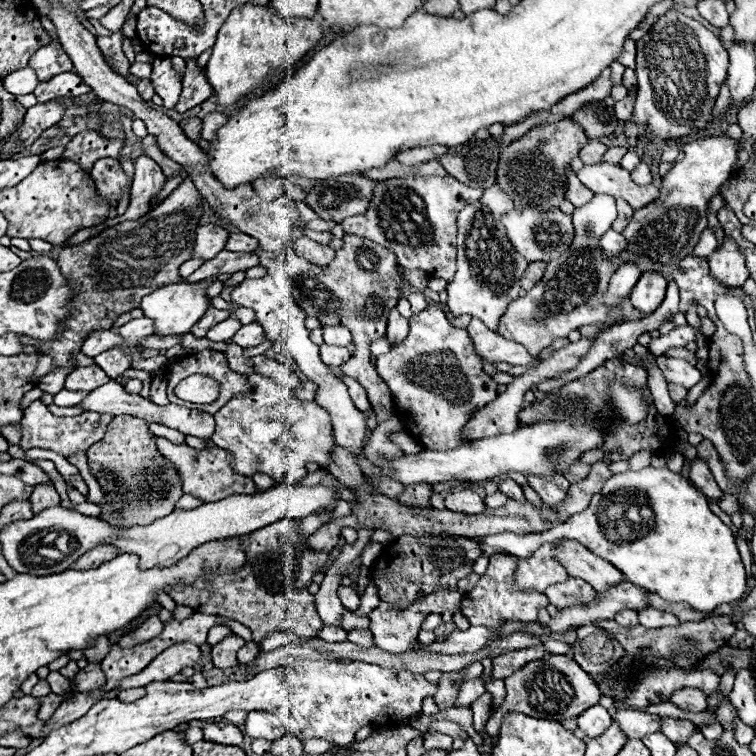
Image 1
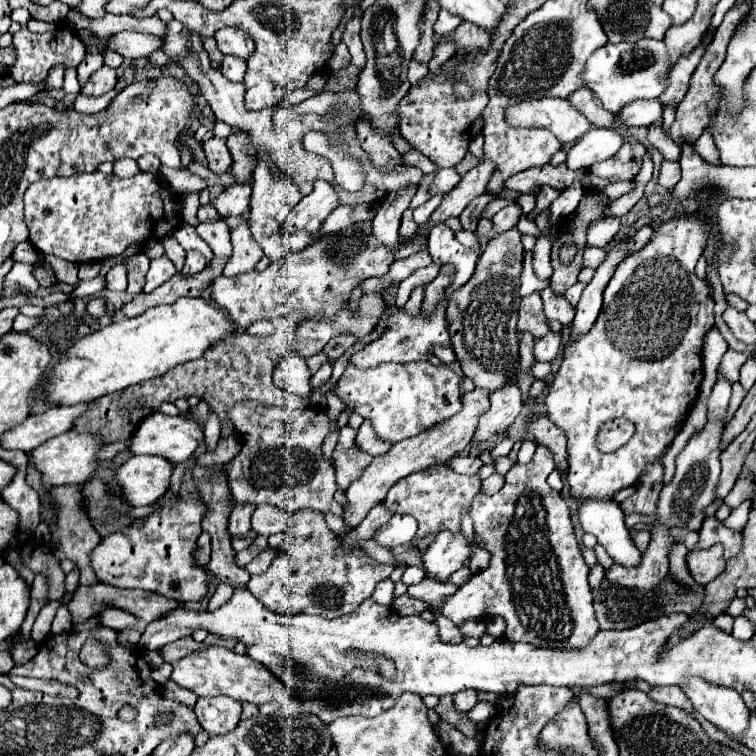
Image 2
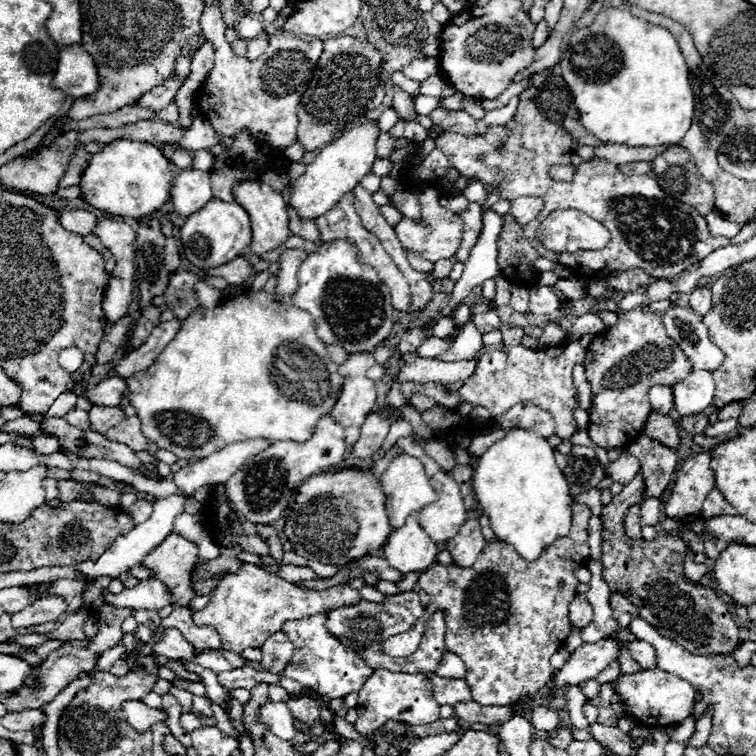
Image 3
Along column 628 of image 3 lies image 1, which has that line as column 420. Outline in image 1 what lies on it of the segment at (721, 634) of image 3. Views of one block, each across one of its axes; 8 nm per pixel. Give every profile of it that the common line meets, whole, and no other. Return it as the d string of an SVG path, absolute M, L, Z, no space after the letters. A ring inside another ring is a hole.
M420 482L414 486L406 486L402 494L398 494L398 500L416 508L430 508L430 484ZM400 536L390 542L374 562L372 580L380 600L406 608L430 592L456 590L456 582L472 574L472 564L480 554L480 546L464 536Z

